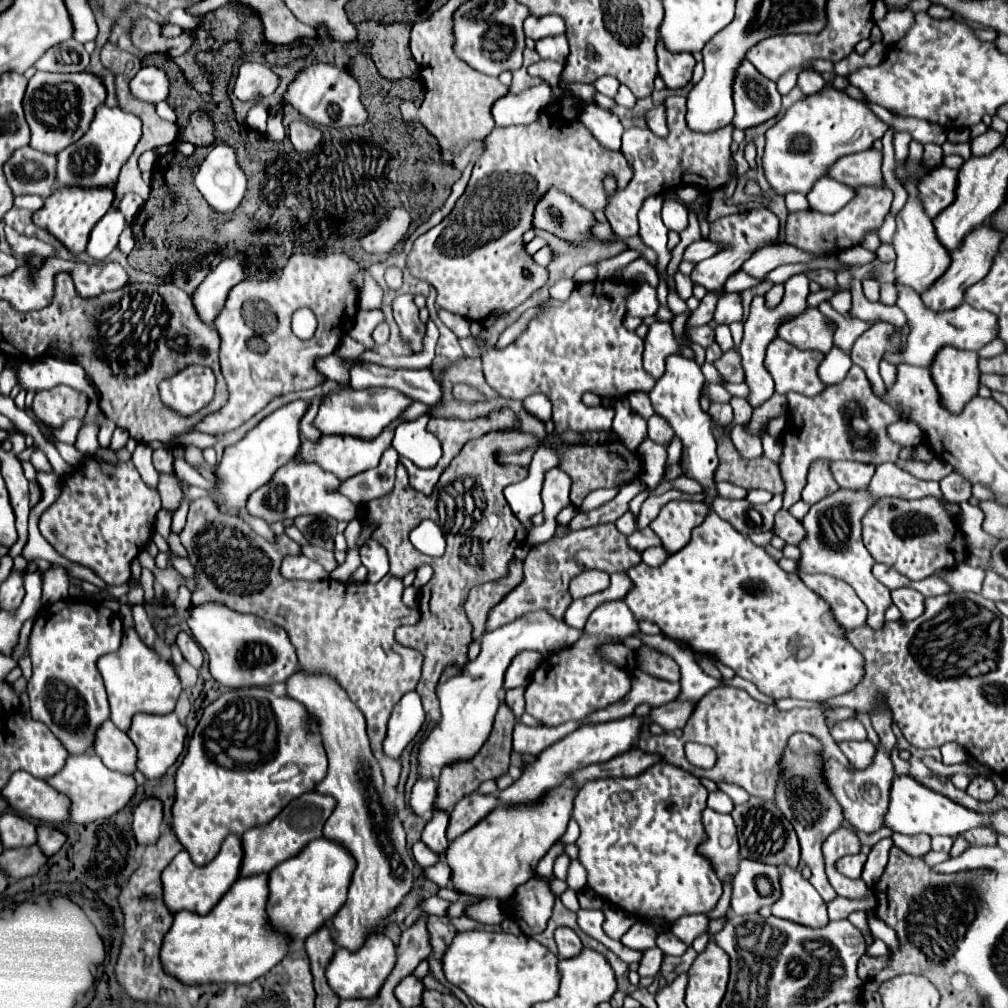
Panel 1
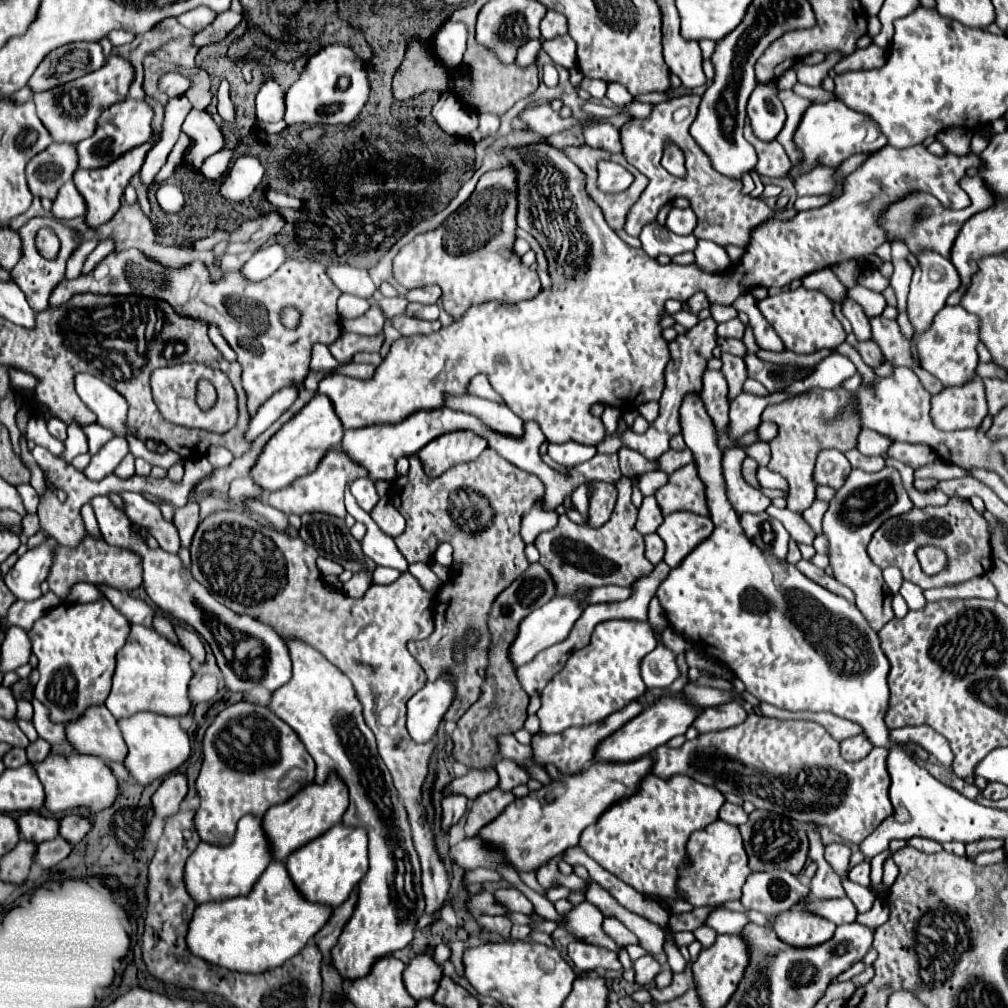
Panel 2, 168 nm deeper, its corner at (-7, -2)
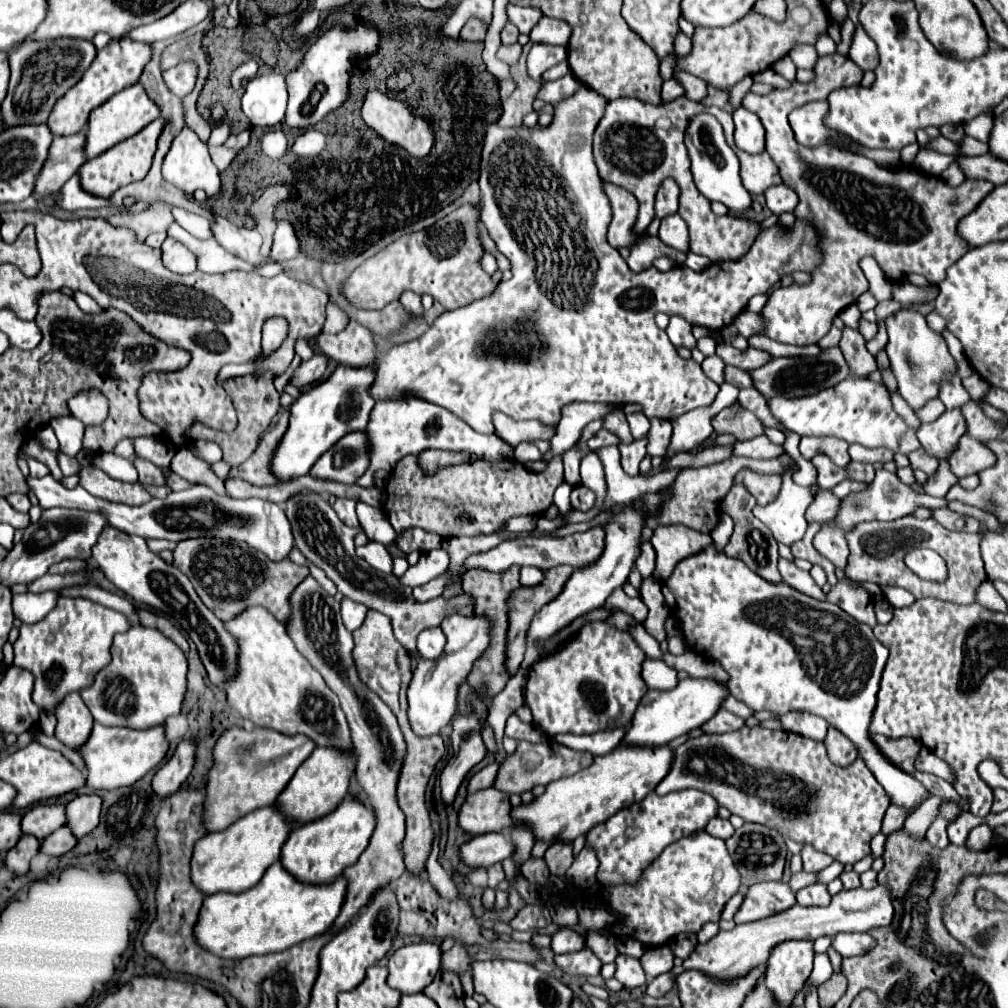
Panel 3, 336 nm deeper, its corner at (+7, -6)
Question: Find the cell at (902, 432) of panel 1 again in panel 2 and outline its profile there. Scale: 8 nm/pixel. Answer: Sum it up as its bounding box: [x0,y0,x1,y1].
[858,429,892,457]

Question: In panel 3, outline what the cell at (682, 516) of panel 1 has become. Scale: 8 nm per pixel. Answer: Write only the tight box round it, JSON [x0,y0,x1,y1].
[650,525,712,581]

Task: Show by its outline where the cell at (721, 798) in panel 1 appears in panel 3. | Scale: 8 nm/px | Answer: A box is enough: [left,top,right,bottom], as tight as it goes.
[706,817,734,841]

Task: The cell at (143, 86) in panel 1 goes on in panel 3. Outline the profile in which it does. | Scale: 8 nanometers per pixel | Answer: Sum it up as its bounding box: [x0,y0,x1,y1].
[164,61,198,97]

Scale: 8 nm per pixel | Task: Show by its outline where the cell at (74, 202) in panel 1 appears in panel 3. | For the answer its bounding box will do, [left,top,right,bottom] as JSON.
[78,117,168,197]

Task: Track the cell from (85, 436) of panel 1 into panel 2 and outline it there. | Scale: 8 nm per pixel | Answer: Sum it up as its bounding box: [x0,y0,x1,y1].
[60,425,88,463]

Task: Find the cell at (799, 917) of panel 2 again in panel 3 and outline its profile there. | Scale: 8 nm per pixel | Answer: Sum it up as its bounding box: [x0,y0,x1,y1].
[764,941,814,1007]

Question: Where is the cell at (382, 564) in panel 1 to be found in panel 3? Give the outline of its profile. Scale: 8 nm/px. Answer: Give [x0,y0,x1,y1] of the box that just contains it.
[356,541,392,573]

